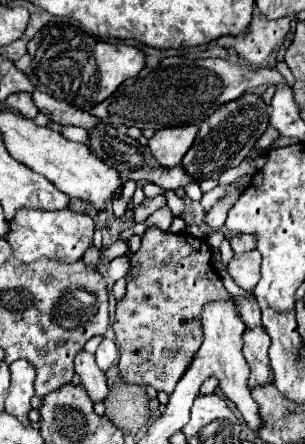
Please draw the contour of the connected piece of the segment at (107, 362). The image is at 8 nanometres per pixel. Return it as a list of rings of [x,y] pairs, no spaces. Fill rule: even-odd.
[[[103,338],[103,342],[99,344],[95,356],[97,356],[97,366],[99,366],[103,372],[107,372],[107,370],[111,368],[111,364],[117,360],[117,346],[115,346],[115,342]]]

